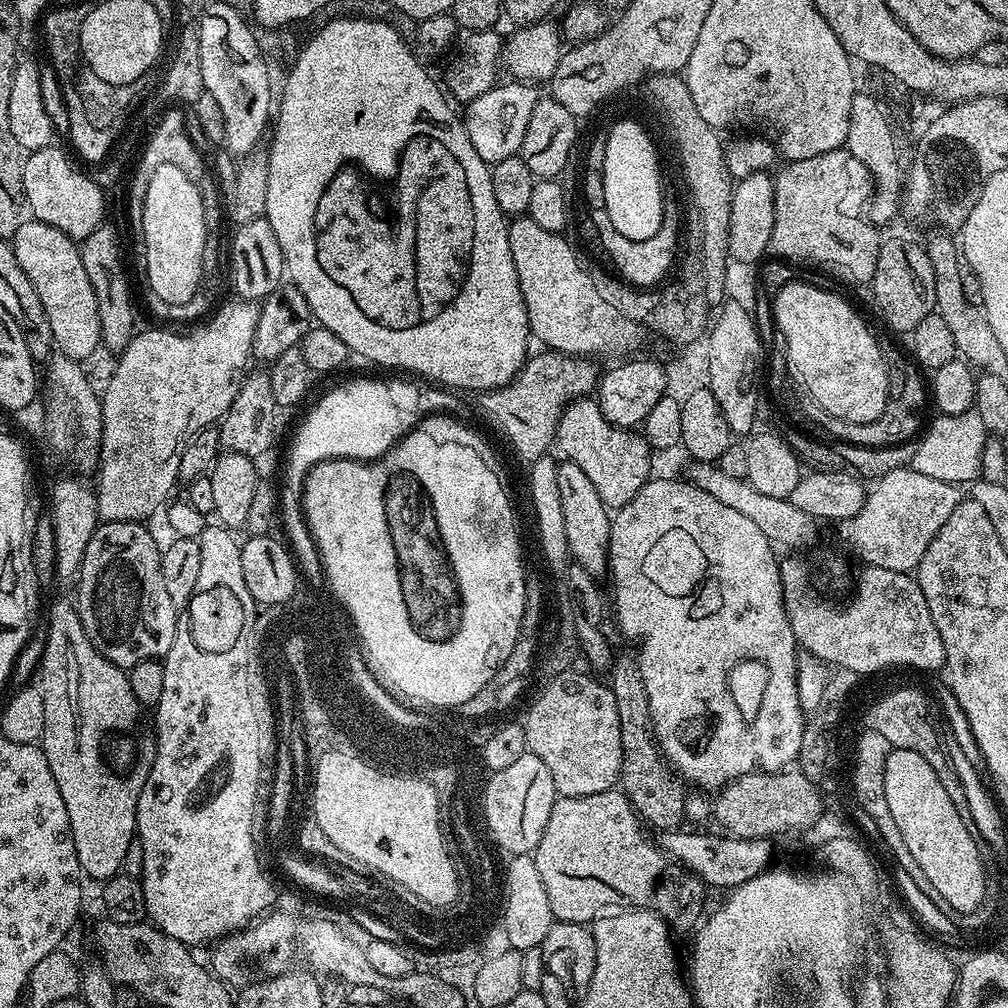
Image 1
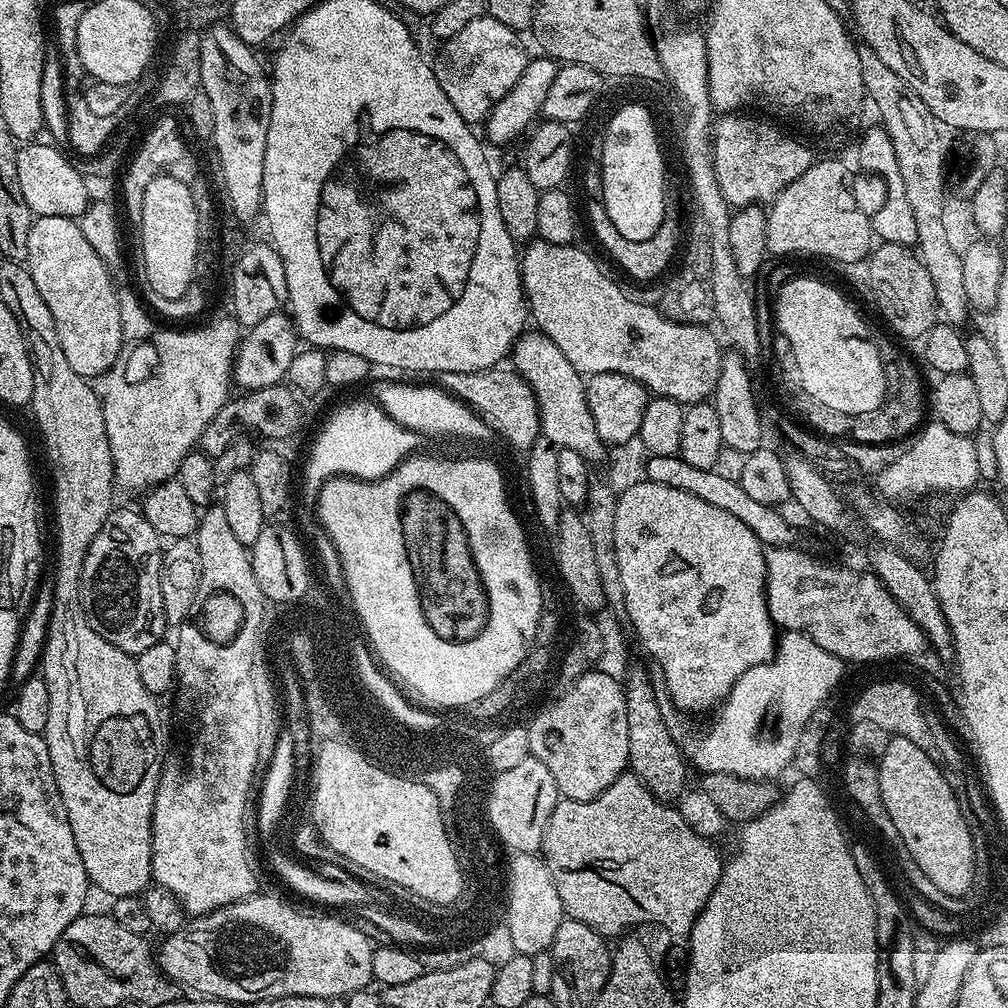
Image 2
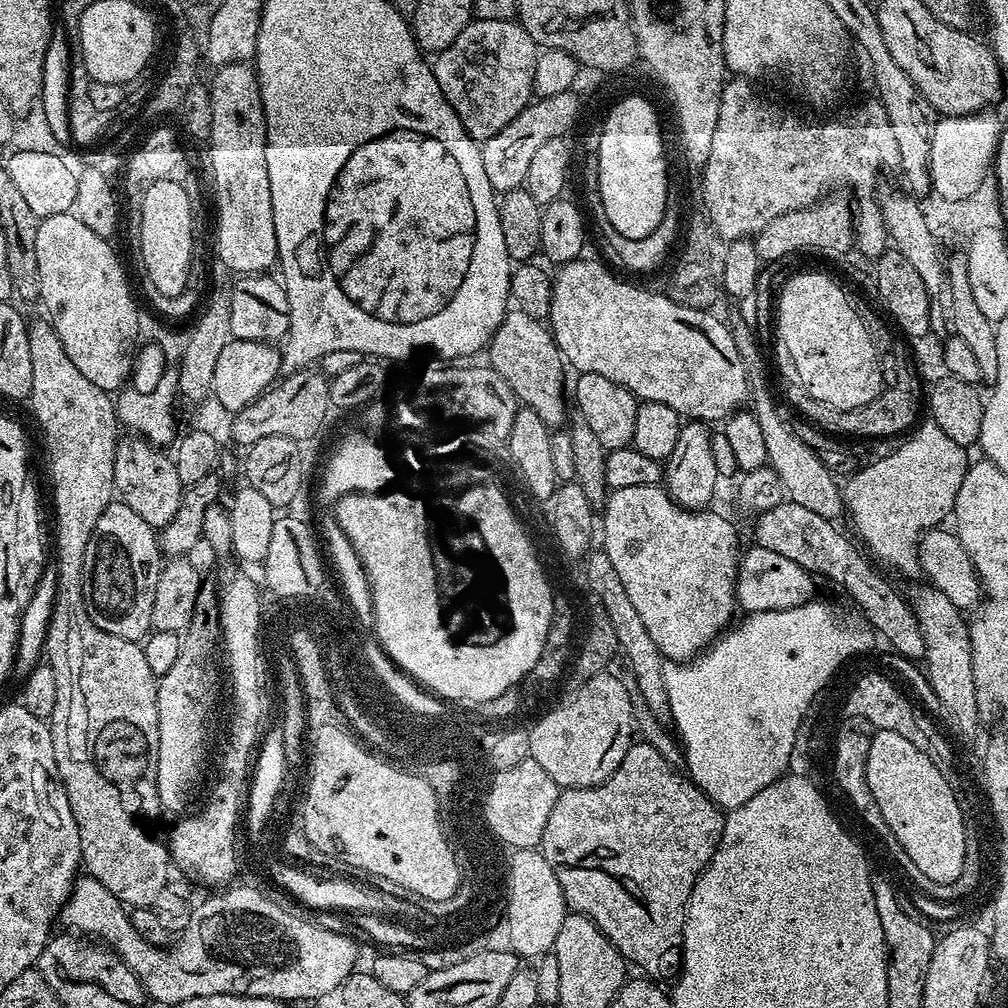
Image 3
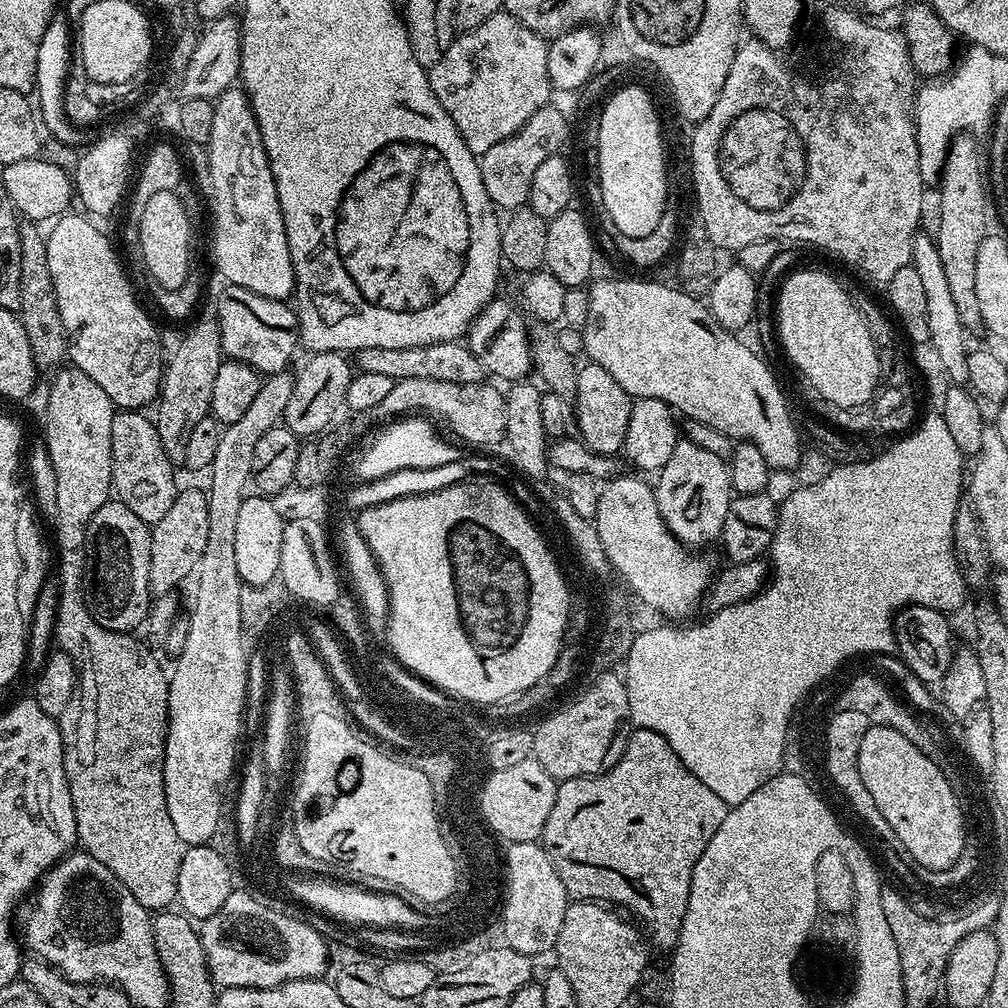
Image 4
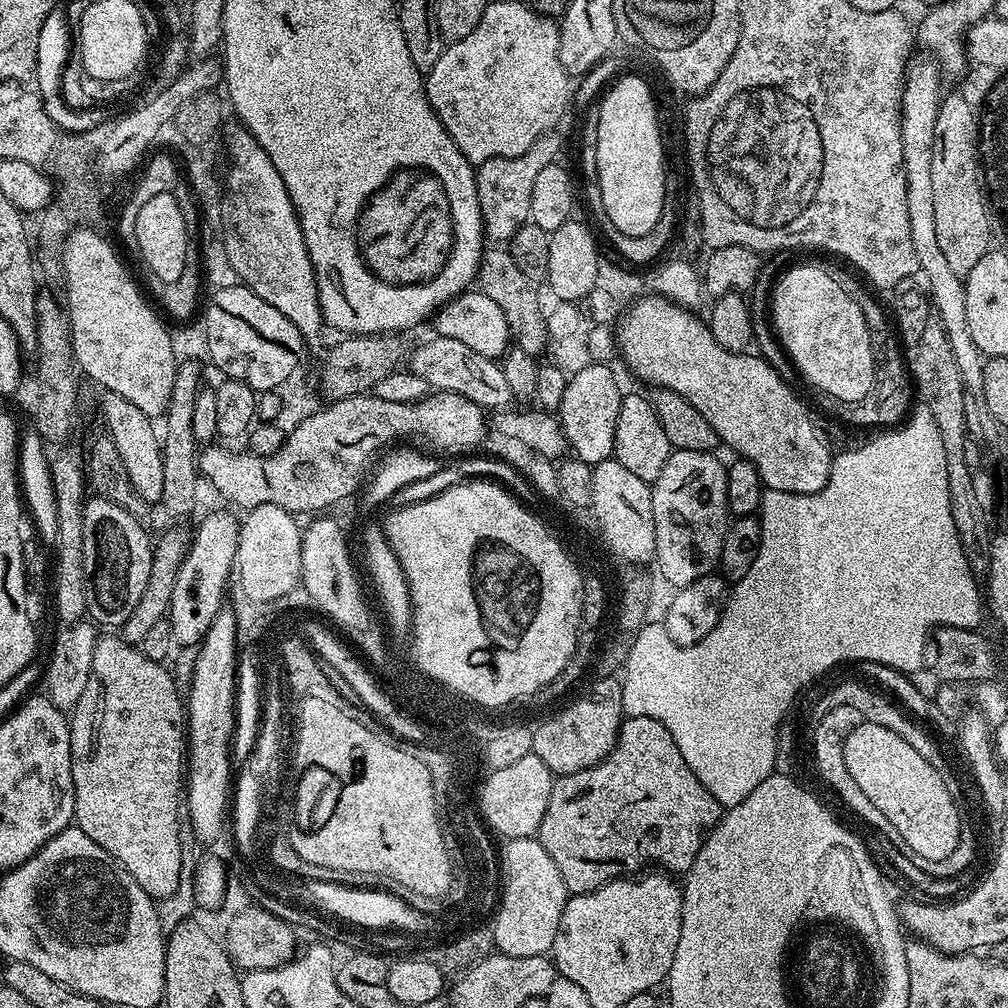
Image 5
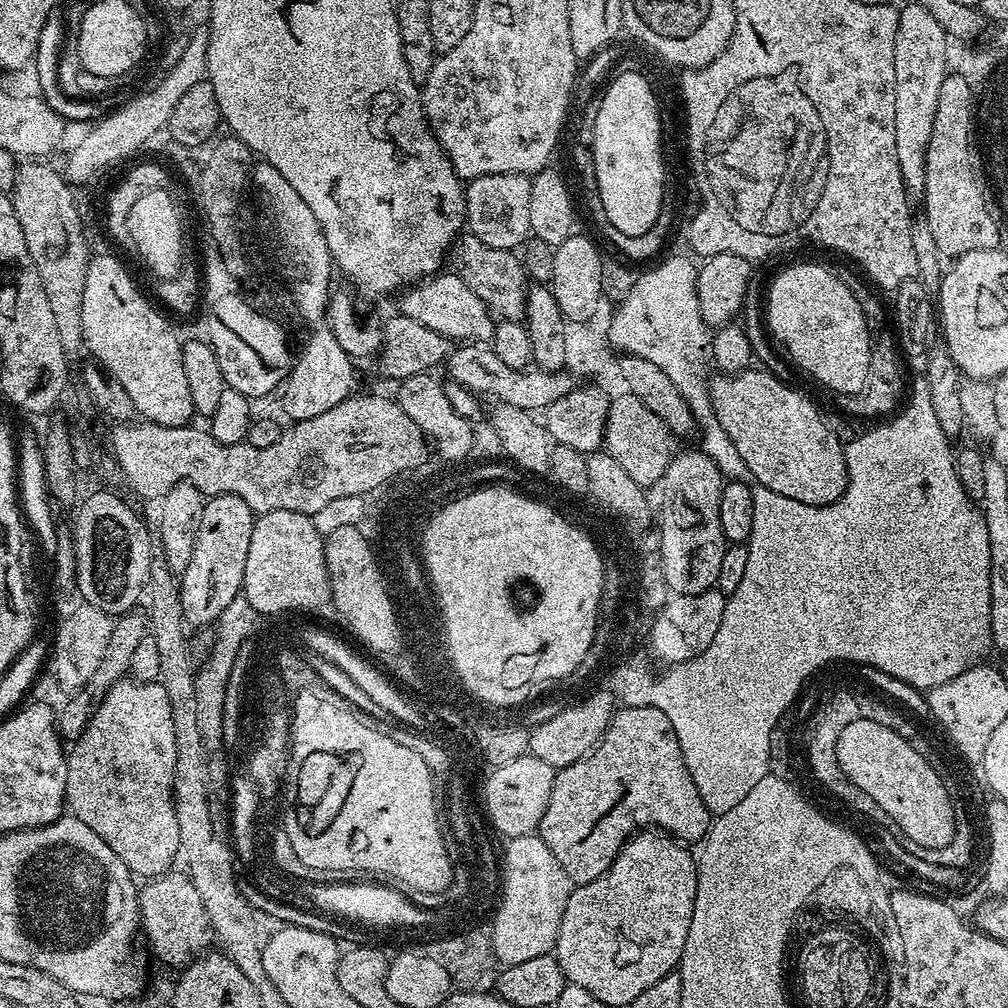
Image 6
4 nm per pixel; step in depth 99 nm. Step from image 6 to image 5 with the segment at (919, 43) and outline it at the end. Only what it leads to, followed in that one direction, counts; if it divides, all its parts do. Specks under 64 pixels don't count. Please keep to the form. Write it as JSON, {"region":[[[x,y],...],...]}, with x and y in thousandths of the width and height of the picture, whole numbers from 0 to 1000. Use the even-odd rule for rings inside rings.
{"region":[[[909,54],[901,62],[901,71],[897,74],[897,97],[895,99],[895,157],[897,158],[897,172],[900,181],[900,211],[903,212],[903,232],[907,243],[908,254],[911,256],[912,269],[919,274],[919,288],[922,292],[922,307],[925,313],[938,323],[939,334],[946,346],[946,355],[949,356],[950,367],[955,373],[955,383],[964,389],[976,391],[974,370],[980,356],[975,349],[970,347],[969,340],[963,334],[961,320],[958,317],[957,290],[955,277],[946,271],[935,248],[932,247],[931,234],[928,231],[927,221],[927,185],[924,183],[923,160],[927,158],[927,129],[931,121],[931,109],[935,98],[933,91],[933,73],[935,67],[924,55]]]}

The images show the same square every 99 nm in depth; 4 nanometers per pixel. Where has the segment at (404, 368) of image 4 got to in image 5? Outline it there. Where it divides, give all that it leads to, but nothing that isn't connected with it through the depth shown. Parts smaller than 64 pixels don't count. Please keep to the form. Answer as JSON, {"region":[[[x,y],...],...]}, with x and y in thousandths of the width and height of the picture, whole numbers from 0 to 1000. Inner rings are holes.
{"region":[[[430,332],[429,337],[408,346],[403,357],[404,368],[410,369],[426,386],[435,389],[449,389],[466,395],[474,404],[481,407],[500,407],[509,400],[506,379],[502,379],[499,364],[489,354],[474,351],[474,347],[466,347],[459,339],[450,335]]]}

